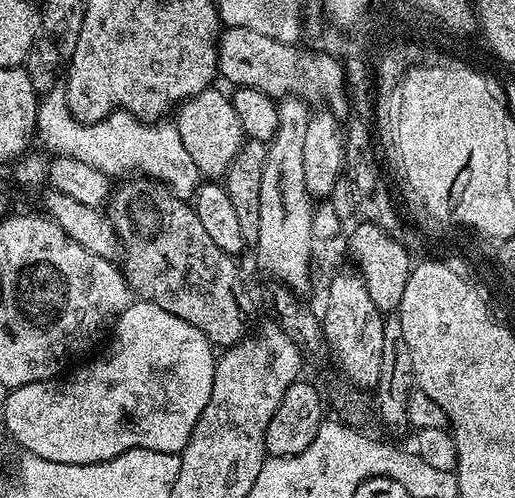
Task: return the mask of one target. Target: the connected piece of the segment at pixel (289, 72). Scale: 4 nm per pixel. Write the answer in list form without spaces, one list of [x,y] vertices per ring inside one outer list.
[[[230,27],[221,30],[216,49],[216,66],[221,76],[232,82],[232,85],[253,87],[262,93],[271,95],[279,101],[289,95],[299,95],[312,105],[327,105],[331,110],[343,112],[344,99],[346,107],[346,80],[344,66],[323,49],[317,51],[299,51],[296,43],[283,43],[281,39],[266,37],[266,33],[254,33],[254,29]]]

